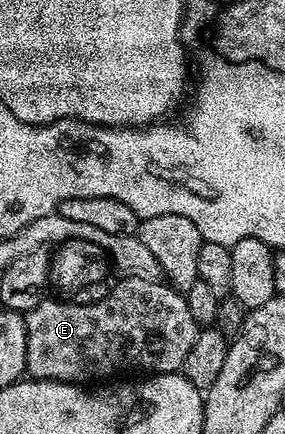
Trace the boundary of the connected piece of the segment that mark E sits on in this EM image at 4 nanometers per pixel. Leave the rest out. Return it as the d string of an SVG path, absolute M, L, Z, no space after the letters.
M125 276L124 281L120 281L111 290L107 290L106 295L101 301L95 301L89 305L77 305L75 301L66 301L57 299L57 301L48 301L42 299L34 308L28 310L24 321L26 325L26 373L29 378L38 381L65 381L71 385L77 383L96 383L99 377L112 377L115 373L136 373L132 375L159 375L161 373L175 373L183 370L184 360L194 347L194 339L198 332L198 326L194 317L190 313L190 307L187 306L187 299L183 292L177 291L171 285L160 279L149 279L146 277Z

